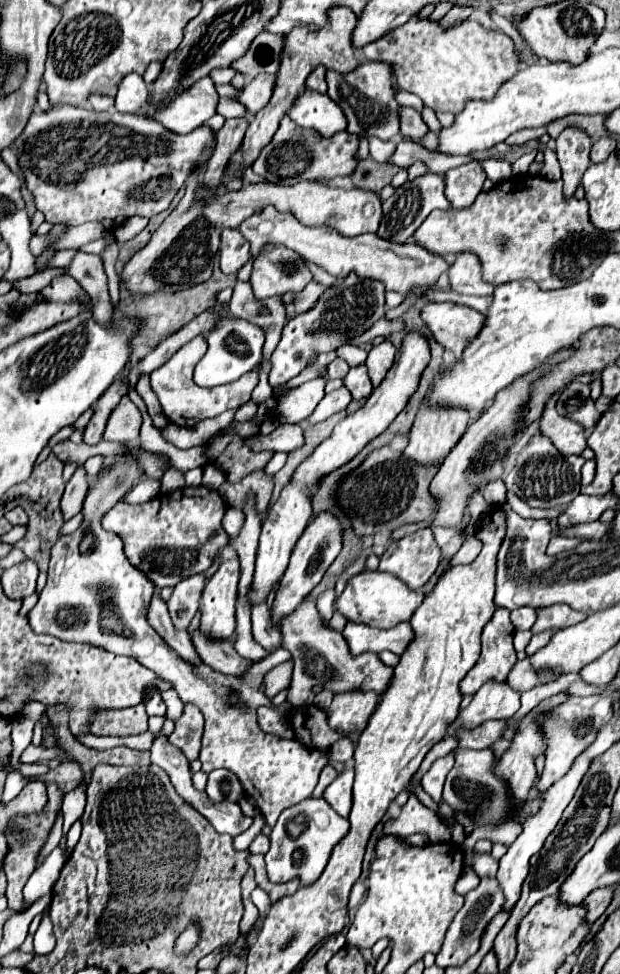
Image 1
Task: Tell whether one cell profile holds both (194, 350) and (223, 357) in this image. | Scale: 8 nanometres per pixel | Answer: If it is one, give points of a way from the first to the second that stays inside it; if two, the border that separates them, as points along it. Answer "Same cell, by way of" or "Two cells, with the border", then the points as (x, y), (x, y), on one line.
Two cells, with the border (205, 335), (207, 338), (208, 349), (205, 353), (205, 356), (199, 361), (199, 363), (197, 363), (197, 366), (195, 367), (194, 379)

